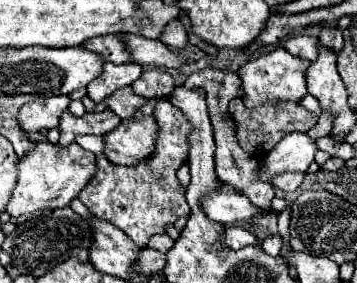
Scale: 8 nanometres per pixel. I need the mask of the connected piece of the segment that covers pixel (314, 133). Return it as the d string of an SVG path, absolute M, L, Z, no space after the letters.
M322 108L322 114L320 114L320 118L318 118L318 124L316 124L312 130L308 130L306 134L308 134L312 140L318 140L318 138L330 134L332 124L334 124L334 116L332 116L332 112L328 112L328 110Z

